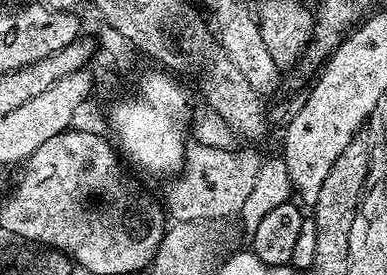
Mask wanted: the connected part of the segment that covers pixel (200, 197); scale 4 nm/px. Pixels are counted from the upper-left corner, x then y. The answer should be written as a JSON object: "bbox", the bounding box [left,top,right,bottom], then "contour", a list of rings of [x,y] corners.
{"bbox":[164,140,264,222],"contour":[[[197,140],[191,141],[187,145],[179,176],[170,182],[172,184],[164,199],[169,217],[176,222],[211,222],[212,219],[239,215],[245,199],[256,186],[264,159],[252,148],[255,147],[242,146],[228,151],[204,146]]]}

